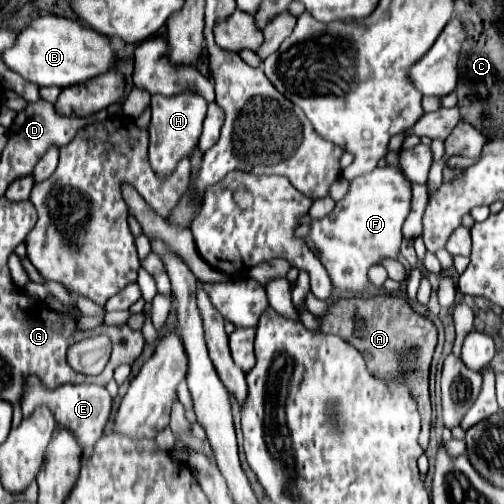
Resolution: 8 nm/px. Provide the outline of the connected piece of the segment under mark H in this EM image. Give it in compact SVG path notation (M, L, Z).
M186 90L184 94L174 96L152 96L152 122L150 122L150 164L160 176L168 176L178 160L190 158L194 146L198 144L198 138L202 134L202 122L206 118L206 106L208 102L200 94L192 94L192 90Z

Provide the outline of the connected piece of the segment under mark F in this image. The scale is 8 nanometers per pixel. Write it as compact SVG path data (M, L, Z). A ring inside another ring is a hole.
M374 168L370 174L358 176L350 182L348 194L336 202L336 208L322 220L312 222L308 246L318 250L318 258L328 270L332 284L344 296L364 294L368 282L368 268L380 258L396 258L402 242L402 224L410 212L410 182L400 168Z

